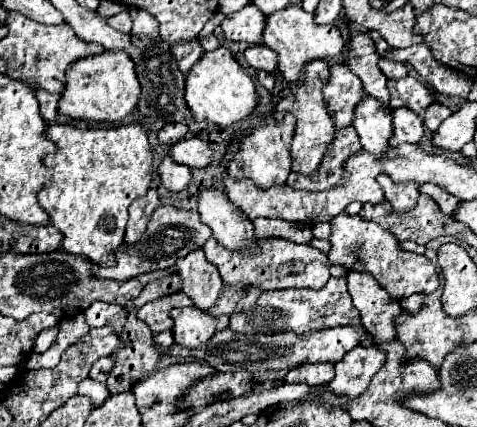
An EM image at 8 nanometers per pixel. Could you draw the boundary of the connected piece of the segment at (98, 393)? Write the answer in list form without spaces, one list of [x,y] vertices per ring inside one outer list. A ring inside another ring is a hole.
[[[83,379],[77,387],[77,395],[85,395],[91,399],[93,407],[101,407],[105,403],[105,399],[109,397],[109,391],[105,387],[105,383],[99,383],[99,381],[93,381],[93,379]]]

